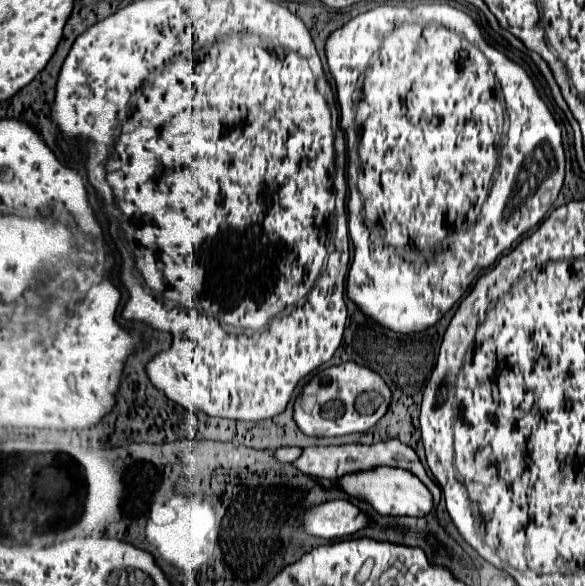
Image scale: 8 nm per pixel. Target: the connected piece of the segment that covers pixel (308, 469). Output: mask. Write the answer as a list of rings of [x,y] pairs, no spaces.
[[[387,440],[387,442],[379,442],[379,444],[371,444],[371,446],[363,446],[363,444],[345,444],[345,446],[313,446],[313,448],[303,448],[303,454],[299,456],[299,460],[293,462],[293,466],[309,476],[317,476],[317,478],[339,478],[343,474],[349,472],[359,472],[359,470],[369,470],[369,468],[377,468],[377,466],[395,466],[395,468],[403,468],[409,470],[411,474],[415,474],[431,492],[433,500],[439,502],[441,498],[441,490],[437,488],[437,484],[427,476],[419,456],[415,454],[415,450],[411,446],[401,444],[399,440]]]

